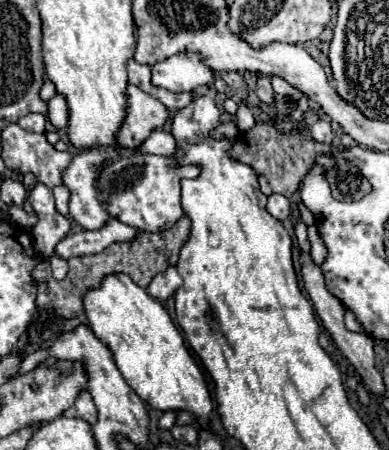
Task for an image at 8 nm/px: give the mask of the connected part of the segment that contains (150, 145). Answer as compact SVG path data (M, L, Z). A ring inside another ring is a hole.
M154 131L142 145L140 153L154 153L154 155L174 155L178 149L178 141L172 137L170 131Z

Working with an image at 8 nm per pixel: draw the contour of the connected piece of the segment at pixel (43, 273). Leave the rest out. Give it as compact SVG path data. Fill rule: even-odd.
M182 217L168 231L140 233L130 243L114 243L96 255L72 257L72 259L68 259L68 273L62 281L56 281L52 277L50 263L48 263L48 259L44 259L32 273L36 287L38 287L36 307L38 309L56 309L56 313L60 313L60 317L72 317L72 313L76 313L76 317L84 317L84 293L88 289L96 289L96 285L100 285L100 281L112 273L128 273L128 277L132 277L132 281L136 285L146 289L156 273L166 271L166 267L170 267L170 265L176 265L180 249L184 247L184 241L188 241L188 233L190 233L190 221L188 221L188 217Z

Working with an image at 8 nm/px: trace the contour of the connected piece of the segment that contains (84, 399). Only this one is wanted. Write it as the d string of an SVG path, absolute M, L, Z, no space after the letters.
M82 389L70 409L64 411L64 417L80 417L94 425L94 401L86 389Z

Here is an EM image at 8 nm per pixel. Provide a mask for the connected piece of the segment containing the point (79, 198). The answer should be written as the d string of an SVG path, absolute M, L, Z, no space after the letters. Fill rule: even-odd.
M120 147L120 153L114 149L82 151L64 171L62 185L66 185L70 191L70 217L76 219L76 223L84 229L100 229L108 219L108 211L104 205L100 205L100 201L96 201L94 165L100 165L106 159L116 159L124 153L130 155L132 149Z

